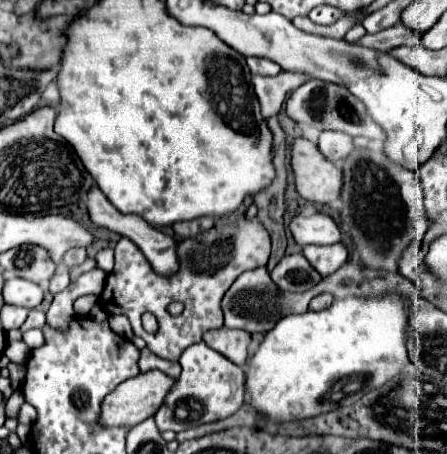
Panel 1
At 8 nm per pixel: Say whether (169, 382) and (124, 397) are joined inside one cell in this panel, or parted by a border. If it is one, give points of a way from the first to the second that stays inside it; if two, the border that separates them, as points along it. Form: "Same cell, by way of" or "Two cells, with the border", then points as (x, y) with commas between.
Same cell, by way of (141, 394)

